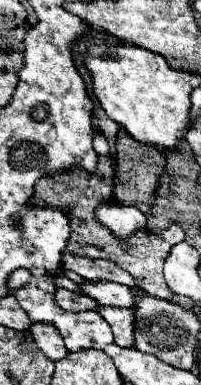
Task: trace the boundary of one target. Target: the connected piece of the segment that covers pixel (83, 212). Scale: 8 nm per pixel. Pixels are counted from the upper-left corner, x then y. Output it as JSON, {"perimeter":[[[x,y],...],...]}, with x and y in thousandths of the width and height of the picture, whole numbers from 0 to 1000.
{"perimeter":[[[493,403],[473,449],[433,449],[423,439],[363,434],[323,449],[294,449],[294,455],[194,460],[194,470],[174,475],[164,522],[204,527],[204,532],[254,532],[284,543],[353,538],[353,569],[343,569],[353,616],[333,631],[333,652],[363,652],[363,657],[413,662],[413,668],[433,662],[453,673],[483,673],[483,668],[552,673],[592,694],[642,704],[711,756],[731,756],[761,771],[791,771],[791,777],[851,777],[861,756],[831,745],[831,735],[811,725],[811,678],[841,662],[851,642],[920,621],[920,605],[891,584],[841,584],[801,605],[701,595],[642,621],[562,616],[562,605],[542,605],[542,595],[522,595],[522,584],[502,584],[502,574],[473,569],[483,532],[572,522],[562,517],[562,465],[572,465],[572,418],[542,403],[522,403],[522,408]]]}

